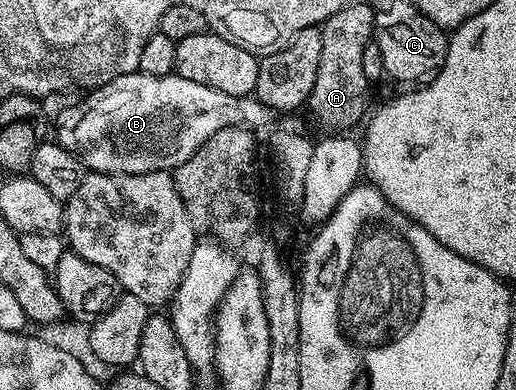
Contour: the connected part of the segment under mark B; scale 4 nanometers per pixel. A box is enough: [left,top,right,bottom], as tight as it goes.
[56,72,272,174]

